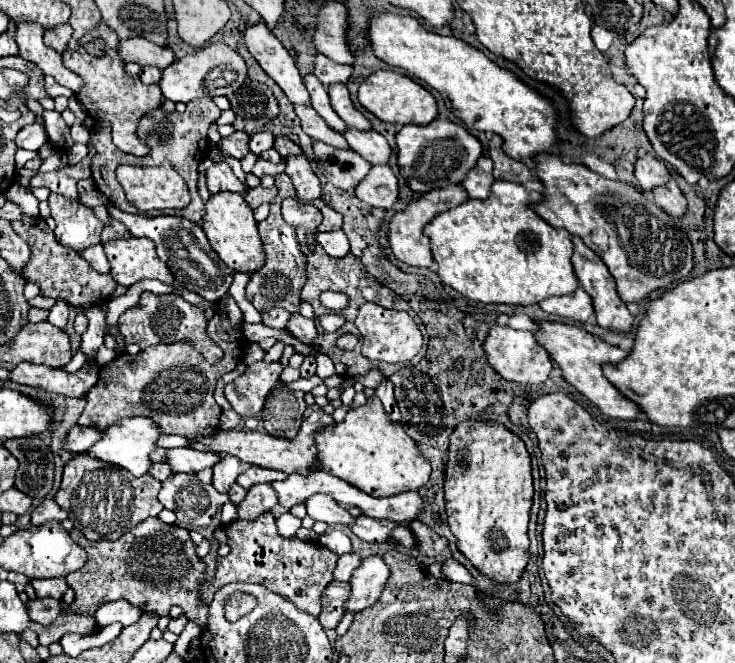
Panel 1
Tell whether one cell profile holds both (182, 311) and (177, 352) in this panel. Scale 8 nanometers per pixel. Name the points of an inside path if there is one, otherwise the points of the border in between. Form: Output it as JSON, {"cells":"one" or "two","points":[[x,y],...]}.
{"cells":"two","points":[[142,350],[159,344],[172,344],[173,342],[188,342],[196,351],[199,351],[211,364],[219,363],[220,359],[224,357],[224,353]]}

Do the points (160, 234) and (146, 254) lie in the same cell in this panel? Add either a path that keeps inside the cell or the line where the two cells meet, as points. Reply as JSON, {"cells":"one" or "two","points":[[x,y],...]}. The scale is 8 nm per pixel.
{"cells":"two","points":[[132,236],[148,238],[154,242],[159,258],[162,261],[164,261],[164,263],[170,268],[170,271],[174,276],[175,282]]}

